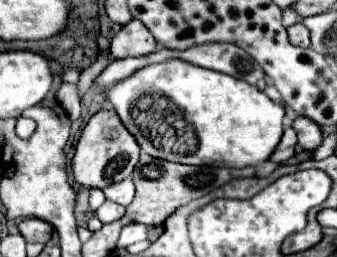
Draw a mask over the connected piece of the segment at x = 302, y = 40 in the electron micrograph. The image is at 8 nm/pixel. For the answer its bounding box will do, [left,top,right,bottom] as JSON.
[287,24,309,48]

